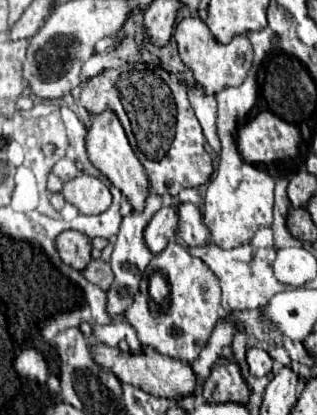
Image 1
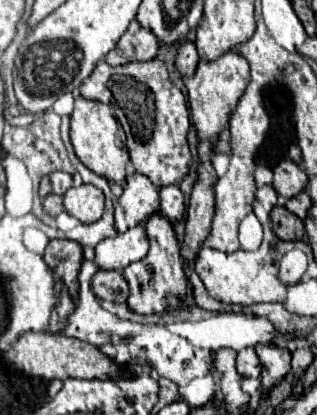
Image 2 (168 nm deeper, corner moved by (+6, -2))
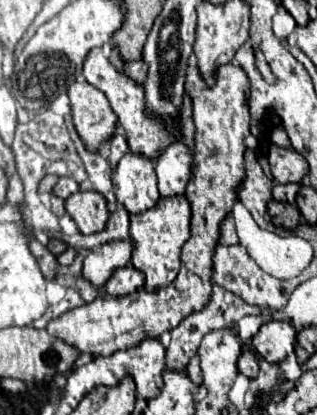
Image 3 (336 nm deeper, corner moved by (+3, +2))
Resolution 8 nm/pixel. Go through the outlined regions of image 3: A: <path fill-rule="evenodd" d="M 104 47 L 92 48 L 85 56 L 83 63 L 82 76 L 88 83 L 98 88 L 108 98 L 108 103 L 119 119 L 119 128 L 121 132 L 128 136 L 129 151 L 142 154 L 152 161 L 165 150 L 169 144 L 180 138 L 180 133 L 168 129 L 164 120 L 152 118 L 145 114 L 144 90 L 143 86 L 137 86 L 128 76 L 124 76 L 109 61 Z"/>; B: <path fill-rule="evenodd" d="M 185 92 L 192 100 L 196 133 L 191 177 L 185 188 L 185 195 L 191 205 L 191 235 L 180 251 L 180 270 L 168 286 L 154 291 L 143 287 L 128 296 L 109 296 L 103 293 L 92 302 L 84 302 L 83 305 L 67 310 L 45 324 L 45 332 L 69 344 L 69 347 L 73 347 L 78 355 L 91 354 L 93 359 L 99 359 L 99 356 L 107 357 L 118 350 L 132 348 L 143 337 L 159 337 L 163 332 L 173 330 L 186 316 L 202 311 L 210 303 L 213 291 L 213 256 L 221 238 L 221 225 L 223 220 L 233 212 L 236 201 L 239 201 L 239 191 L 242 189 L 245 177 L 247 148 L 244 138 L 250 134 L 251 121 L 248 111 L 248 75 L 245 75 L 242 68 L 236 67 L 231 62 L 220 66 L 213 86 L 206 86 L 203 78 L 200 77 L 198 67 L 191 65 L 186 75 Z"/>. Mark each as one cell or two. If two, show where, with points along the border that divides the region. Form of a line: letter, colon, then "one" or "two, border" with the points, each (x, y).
A: one
B: one

